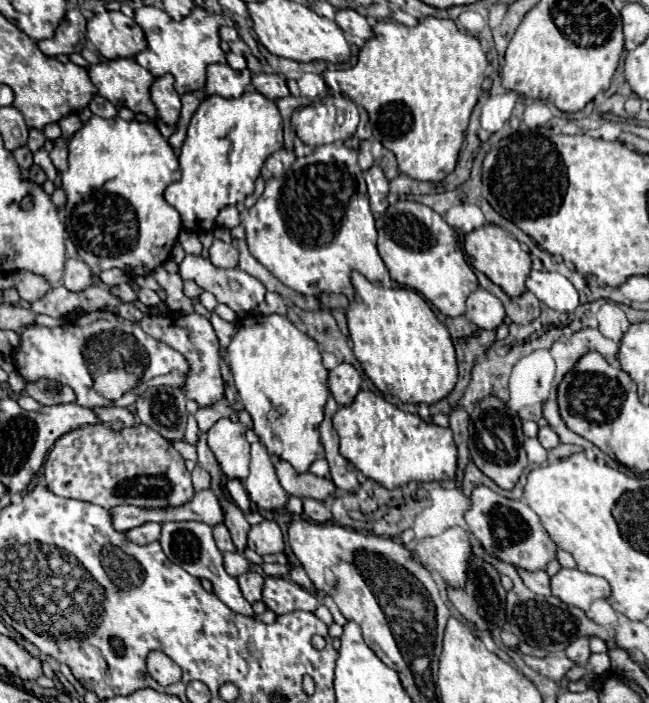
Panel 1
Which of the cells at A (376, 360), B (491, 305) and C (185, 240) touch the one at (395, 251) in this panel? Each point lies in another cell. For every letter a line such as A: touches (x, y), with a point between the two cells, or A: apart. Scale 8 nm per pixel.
A: touches (420, 295)
B: touches (467, 299)
C: apart

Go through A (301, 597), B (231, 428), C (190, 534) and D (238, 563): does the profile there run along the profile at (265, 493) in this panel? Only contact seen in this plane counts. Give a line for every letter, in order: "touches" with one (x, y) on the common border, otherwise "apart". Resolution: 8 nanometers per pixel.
A: apart
B: touches (249, 463)
C: apart
D: apart

